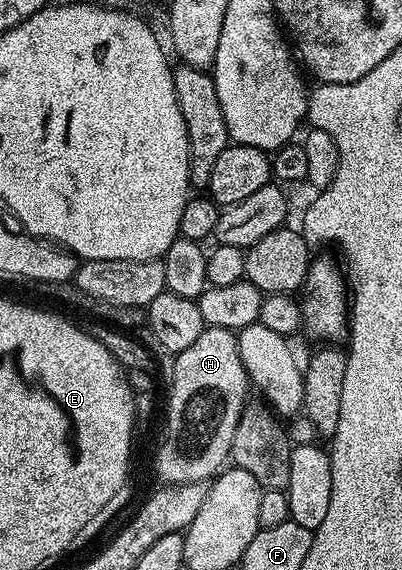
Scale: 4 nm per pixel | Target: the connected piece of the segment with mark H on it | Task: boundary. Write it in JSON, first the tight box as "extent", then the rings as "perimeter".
{"extent":[156,327,250,485],"perimeter":[[[205,327],[202,335],[198,335],[198,339],[194,339],[186,351],[175,354],[173,361],[176,362],[172,365],[172,390],[168,393],[168,430],[156,453],[156,473],[161,477],[161,482],[181,485],[207,478],[207,473],[215,474],[225,464],[223,461],[229,460],[235,428],[249,400],[250,382],[244,369],[244,358],[240,355],[237,334],[230,329]]]}

